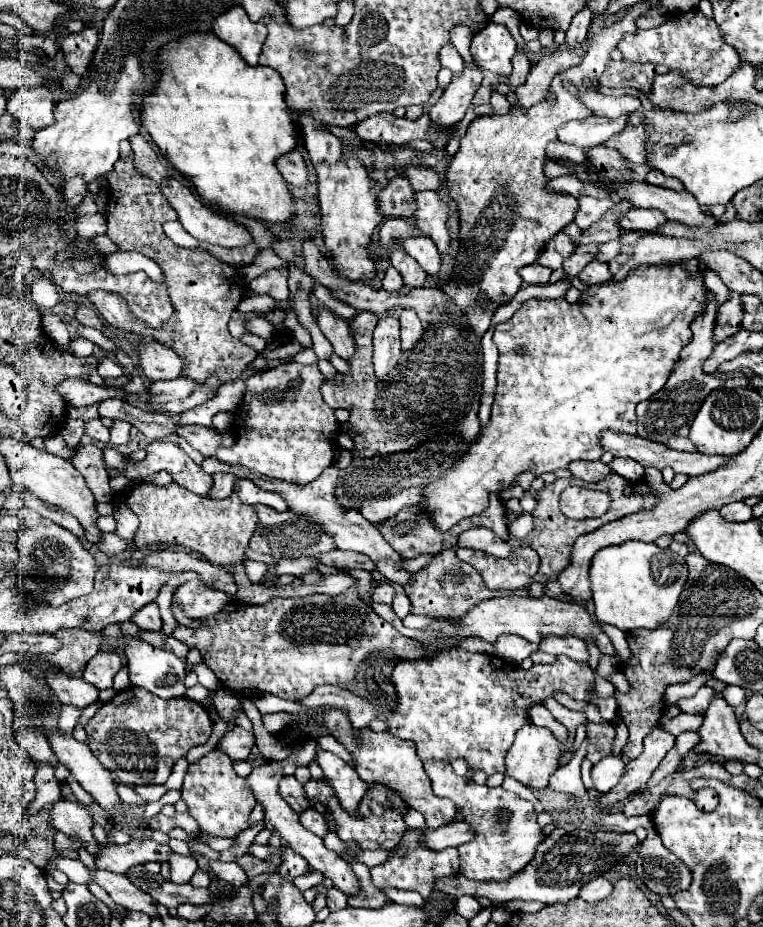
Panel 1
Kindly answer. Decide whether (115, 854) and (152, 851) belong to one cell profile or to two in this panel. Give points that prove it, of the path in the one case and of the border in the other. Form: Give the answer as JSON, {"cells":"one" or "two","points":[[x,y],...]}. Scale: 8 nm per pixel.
{"cells":"one","points":[[133,857]]}

